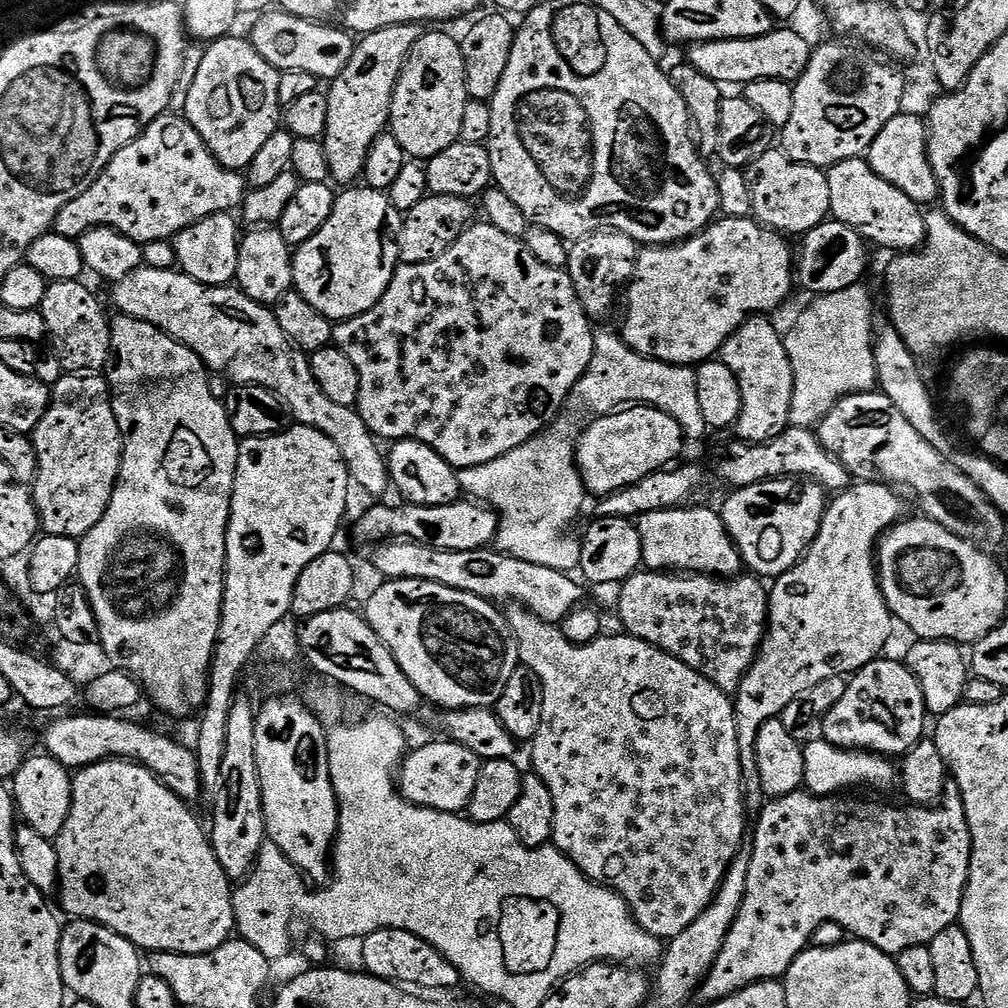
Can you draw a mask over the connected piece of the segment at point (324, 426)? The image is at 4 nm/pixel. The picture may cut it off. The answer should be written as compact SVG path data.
M141 266L125 280L115 281L111 288L112 300L116 303L116 310L119 313L133 316L135 320L150 322L150 326L167 332L173 340L198 354L198 358L204 362L209 373L221 372L222 375L229 376L233 380L231 383L236 386L257 384L270 390L283 402L296 424L304 424L307 428L326 434L326 438L330 438L330 442L334 442L334 446L340 448L342 458L348 463L348 475L352 477L357 489L361 488L362 491L376 496L372 498L387 497L384 495L387 494L388 488L390 492L388 462L382 448L380 452L381 445L377 437L373 436L356 408L338 406L338 402L333 402L330 398L326 398L326 394L322 394L322 386L314 382L311 359L301 352L290 338L286 338L282 326L278 326L278 318L271 307L254 302L246 293L240 291L239 287L211 288L172 268Z

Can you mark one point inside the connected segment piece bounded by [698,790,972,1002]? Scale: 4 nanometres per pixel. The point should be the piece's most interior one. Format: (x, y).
(894, 877)

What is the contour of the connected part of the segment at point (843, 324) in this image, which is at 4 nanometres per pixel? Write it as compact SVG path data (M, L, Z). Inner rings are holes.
M854 285L815 297L810 308L801 311L795 328L784 336L795 378L793 427L815 427L845 397L877 389L876 328L872 322L872 300L864 287Z

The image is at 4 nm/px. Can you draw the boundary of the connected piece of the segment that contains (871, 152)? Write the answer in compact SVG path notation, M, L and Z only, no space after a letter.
M901 114L890 118L886 126L882 126L882 134L874 138L869 146L866 159L873 170L886 182L898 186L918 205L927 206L931 200L941 199L940 184L936 181L936 172L932 168L932 159L928 157L928 138L930 128L916 116Z

